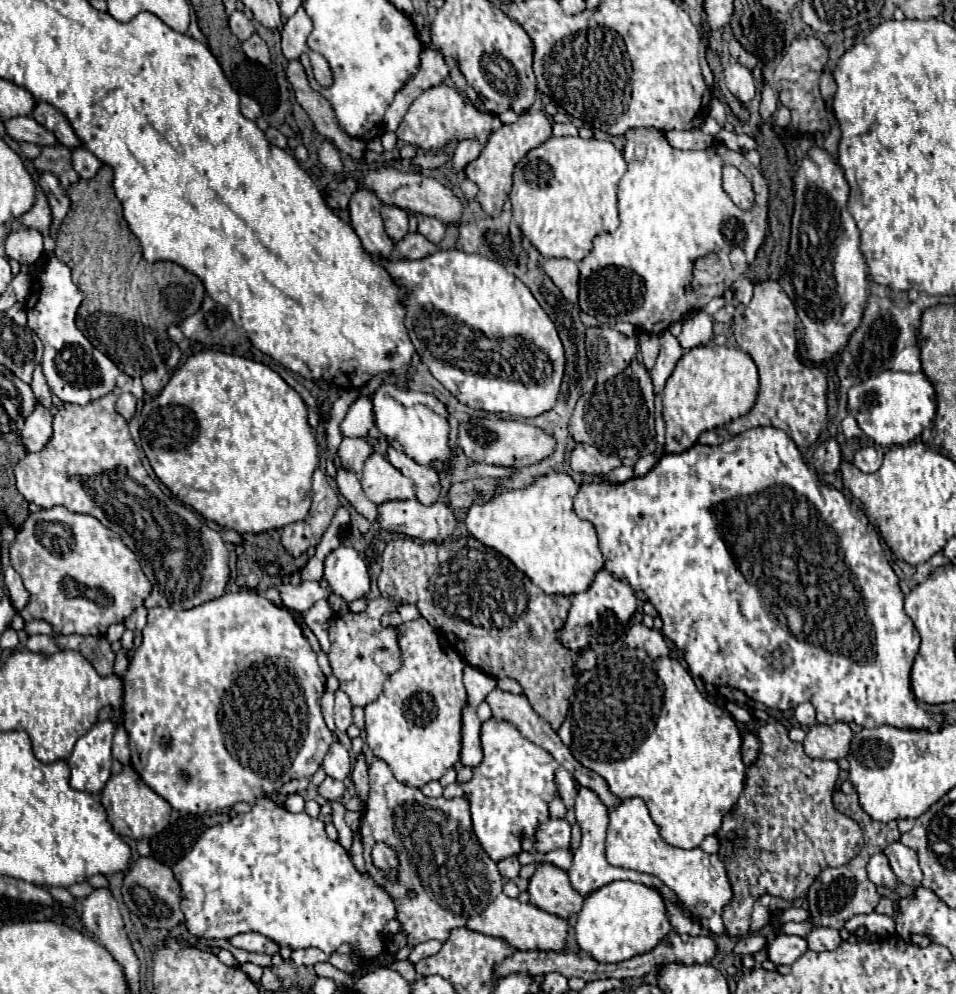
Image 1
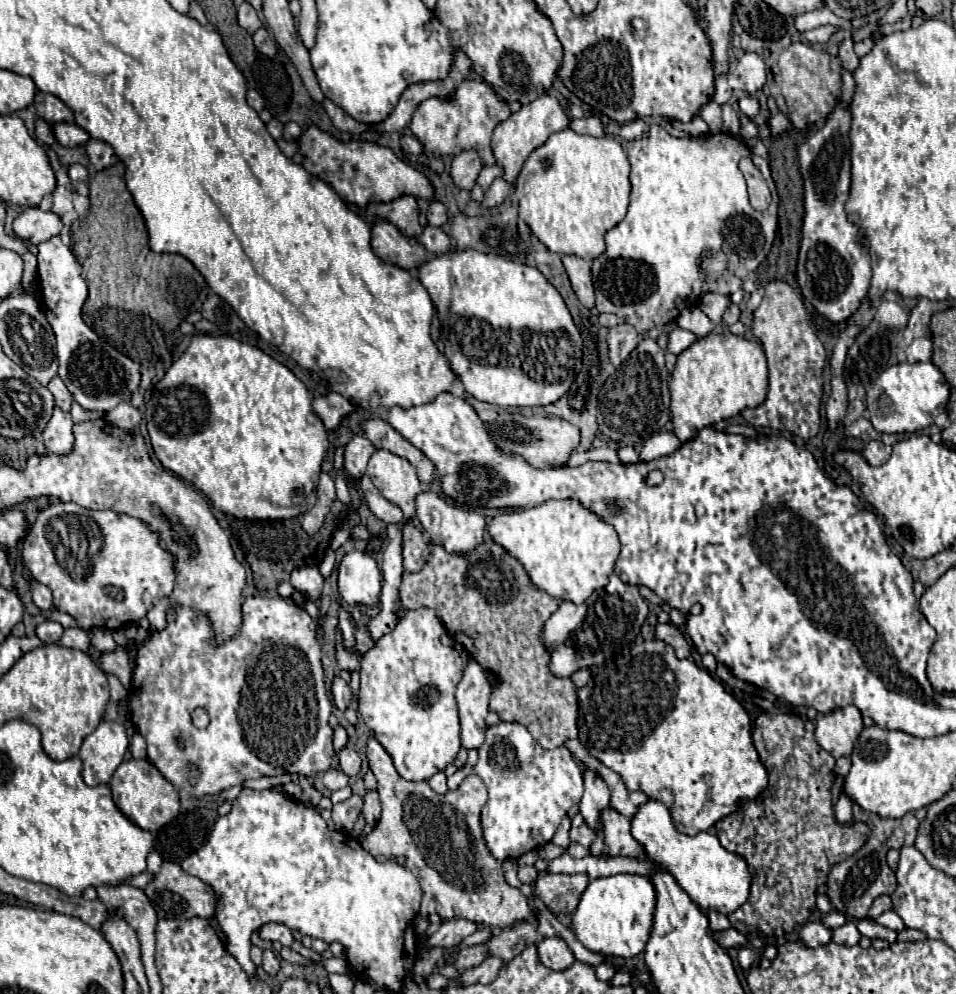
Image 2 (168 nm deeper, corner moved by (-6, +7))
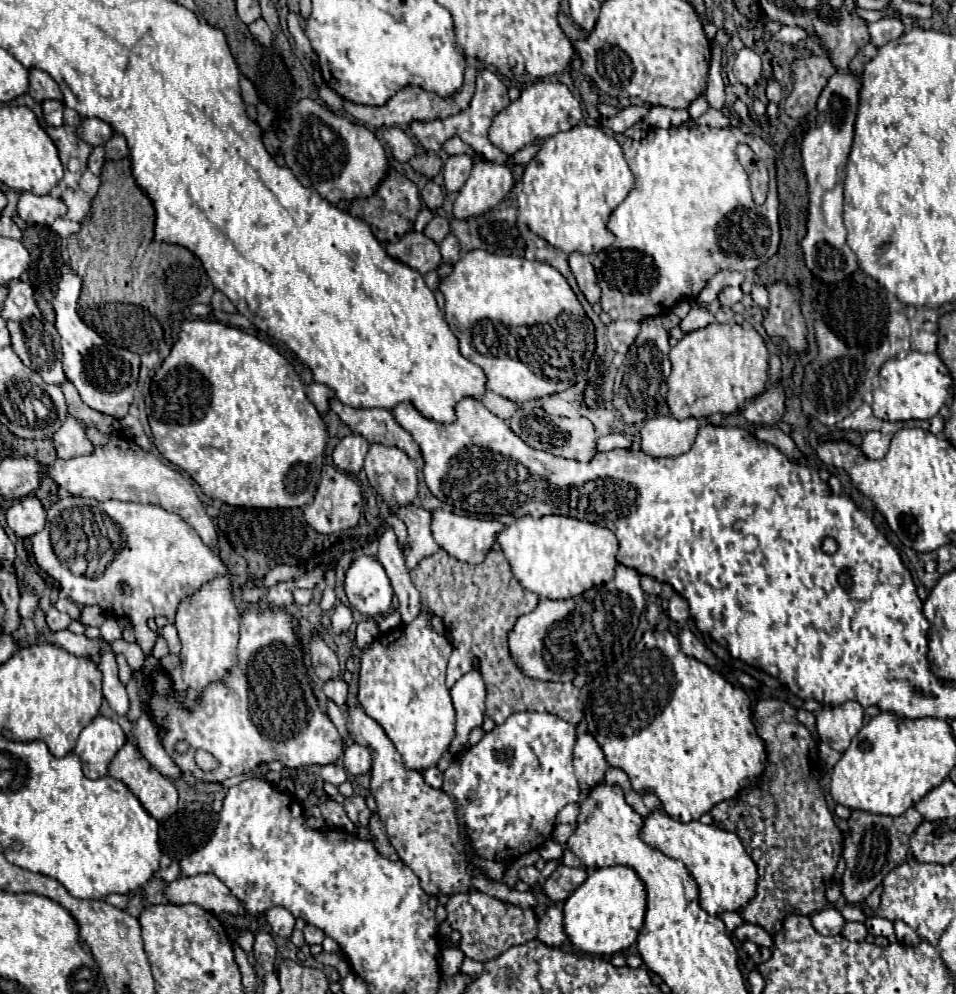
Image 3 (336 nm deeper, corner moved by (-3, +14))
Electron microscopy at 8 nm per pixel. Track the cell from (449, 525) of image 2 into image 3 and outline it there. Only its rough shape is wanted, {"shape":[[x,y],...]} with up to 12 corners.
{"shape":[[432,511],[436,543],[482,563],[504,525]]}

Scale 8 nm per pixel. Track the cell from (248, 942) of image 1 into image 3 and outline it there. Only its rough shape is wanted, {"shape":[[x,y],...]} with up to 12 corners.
{"shape":[[284,907],[266,913],[272,931],[290,937],[294,915]]}

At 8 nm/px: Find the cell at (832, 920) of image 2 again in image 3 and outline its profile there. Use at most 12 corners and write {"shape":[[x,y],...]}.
{"shape":[[844,905],[846,921],[866,921],[864,911],[858,905]]}

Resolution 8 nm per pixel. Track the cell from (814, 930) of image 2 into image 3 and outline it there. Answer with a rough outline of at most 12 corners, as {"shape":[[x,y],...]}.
{"shape":[[834,907],[812,915],[822,935],[842,933],[846,919]]}

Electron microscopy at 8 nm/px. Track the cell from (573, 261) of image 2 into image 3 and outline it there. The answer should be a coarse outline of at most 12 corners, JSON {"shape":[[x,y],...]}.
{"shape":[[572,253],[570,269],[588,303],[600,303],[600,287],[588,255]]}

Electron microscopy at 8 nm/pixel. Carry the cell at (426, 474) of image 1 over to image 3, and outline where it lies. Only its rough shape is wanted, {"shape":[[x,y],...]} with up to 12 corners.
{"shape":[[330,409],[370,445],[394,445],[420,457],[408,431],[386,409]]}

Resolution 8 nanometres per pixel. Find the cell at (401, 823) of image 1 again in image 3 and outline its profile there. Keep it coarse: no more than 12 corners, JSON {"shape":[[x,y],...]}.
{"shape":[[348,707],[372,753],[370,793],[430,895],[470,891],[456,803],[404,769],[386,731]]}

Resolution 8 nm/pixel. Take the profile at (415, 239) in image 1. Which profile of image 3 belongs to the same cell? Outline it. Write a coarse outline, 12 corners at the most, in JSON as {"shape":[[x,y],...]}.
{"shape":[[434,215],[426,225],[424,235],[434,243],[450,233],[446,217]]}

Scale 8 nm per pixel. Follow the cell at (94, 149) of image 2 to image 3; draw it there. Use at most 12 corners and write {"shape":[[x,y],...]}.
{"shape":[[122,135],[112,137],[106,145],[108,159],[124,159],[130,155]]}

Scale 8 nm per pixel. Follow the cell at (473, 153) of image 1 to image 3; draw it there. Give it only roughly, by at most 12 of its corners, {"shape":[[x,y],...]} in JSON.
{"shape":[[470,155],[444,163],[446,191],[460,191],[472,171]]}

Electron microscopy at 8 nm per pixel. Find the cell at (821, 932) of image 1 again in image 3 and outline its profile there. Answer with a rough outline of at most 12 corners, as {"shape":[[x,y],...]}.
{"shape":[[846,923],[842,935],[850,941],[864,941],[864,923]]}

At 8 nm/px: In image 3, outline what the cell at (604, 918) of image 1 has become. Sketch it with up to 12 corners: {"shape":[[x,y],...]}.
{"shape":[[596,869],[564,903],[580,953],[628,949],[644,923],[634,869]]}

